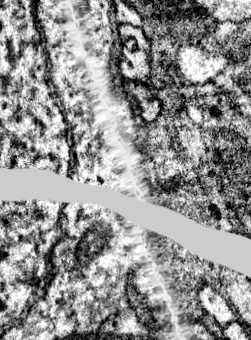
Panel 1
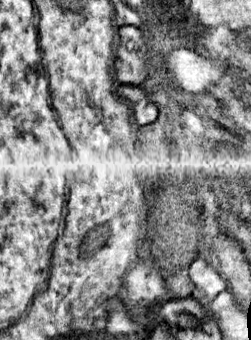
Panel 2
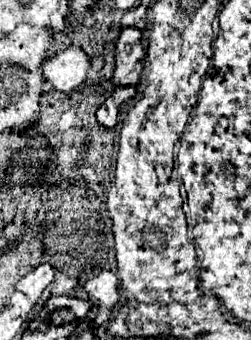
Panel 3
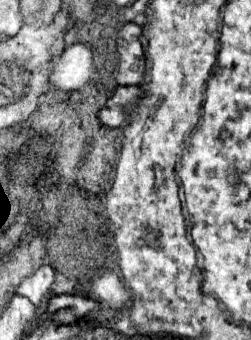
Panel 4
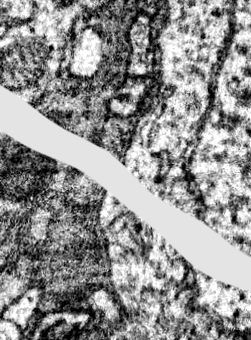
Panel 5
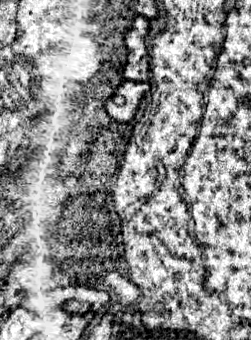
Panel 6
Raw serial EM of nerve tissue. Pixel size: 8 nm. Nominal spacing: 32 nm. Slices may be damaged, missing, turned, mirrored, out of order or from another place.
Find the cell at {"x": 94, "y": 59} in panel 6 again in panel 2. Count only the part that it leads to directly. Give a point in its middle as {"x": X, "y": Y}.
{"x": 192, "y": 72}

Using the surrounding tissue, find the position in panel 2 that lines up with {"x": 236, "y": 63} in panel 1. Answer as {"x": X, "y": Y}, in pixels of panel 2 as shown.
{"x": 233, "y": 73}

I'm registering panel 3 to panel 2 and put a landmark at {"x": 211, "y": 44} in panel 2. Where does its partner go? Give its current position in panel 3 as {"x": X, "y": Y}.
{"x": 36, "y": 44}

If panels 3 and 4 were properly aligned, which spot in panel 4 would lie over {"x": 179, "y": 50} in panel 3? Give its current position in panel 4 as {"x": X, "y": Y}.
{"x": 179, "y": 47}

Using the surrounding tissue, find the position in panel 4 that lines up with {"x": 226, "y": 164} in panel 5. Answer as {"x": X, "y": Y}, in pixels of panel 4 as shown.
{"x": 214, "y": 180}

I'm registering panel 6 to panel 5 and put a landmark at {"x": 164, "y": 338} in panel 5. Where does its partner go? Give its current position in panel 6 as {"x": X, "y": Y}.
{"x": 178, "y": 312}

